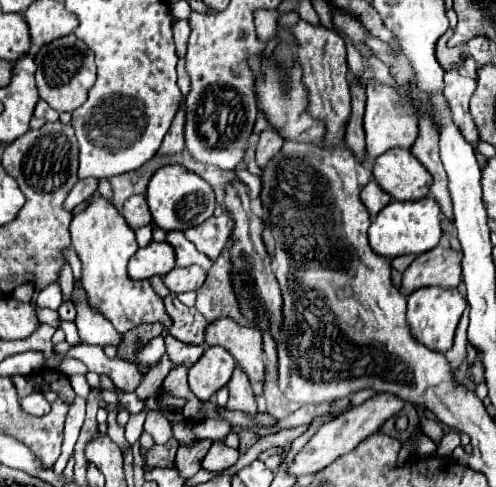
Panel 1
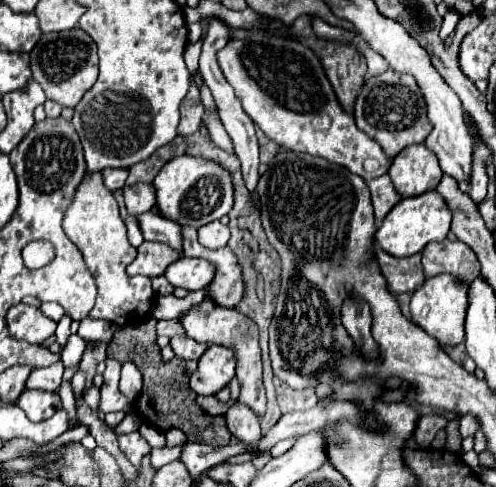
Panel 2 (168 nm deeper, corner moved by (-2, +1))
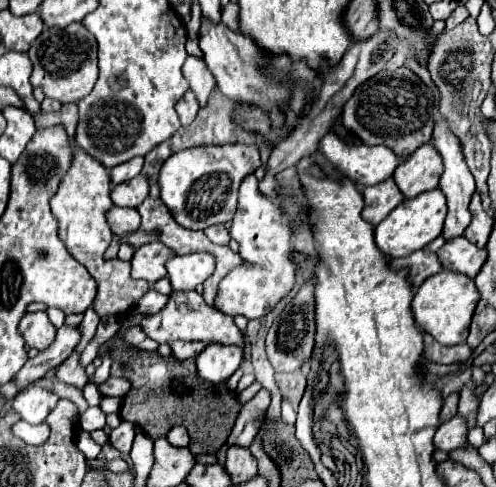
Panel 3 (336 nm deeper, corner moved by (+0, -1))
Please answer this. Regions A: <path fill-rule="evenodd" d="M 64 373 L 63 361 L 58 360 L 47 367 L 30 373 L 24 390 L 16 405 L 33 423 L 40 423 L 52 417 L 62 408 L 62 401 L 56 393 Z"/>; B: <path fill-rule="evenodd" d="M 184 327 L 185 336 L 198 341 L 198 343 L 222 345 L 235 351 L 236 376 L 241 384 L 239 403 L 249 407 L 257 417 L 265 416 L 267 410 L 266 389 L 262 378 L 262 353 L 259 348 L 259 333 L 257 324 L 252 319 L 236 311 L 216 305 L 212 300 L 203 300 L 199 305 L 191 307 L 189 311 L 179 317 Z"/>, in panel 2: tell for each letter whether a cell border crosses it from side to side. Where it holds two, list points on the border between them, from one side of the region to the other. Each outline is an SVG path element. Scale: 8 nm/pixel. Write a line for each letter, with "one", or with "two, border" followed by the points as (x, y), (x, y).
A: two, border (24, 390), (40, 388), (55, 392)
B: one

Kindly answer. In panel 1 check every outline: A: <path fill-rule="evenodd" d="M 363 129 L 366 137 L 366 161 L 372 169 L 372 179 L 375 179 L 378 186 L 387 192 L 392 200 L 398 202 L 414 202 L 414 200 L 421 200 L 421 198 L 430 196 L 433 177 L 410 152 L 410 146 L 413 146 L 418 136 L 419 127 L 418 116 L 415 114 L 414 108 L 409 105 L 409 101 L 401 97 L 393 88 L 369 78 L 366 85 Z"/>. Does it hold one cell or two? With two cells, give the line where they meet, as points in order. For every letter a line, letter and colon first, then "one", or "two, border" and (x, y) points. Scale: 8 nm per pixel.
A: two, border (409, 149), (405, 147), (387, 149), (369, 164)

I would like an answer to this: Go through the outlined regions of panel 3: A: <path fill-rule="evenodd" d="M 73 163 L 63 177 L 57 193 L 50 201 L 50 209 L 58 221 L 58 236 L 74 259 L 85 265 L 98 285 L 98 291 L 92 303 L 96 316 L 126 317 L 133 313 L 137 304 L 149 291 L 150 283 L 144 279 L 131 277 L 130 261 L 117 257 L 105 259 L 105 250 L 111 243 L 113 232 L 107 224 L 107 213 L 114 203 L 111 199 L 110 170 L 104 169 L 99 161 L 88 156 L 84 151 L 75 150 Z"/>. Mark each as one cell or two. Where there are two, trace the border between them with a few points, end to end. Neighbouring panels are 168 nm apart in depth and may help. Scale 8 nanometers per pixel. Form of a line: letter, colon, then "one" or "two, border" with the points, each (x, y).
A: one

